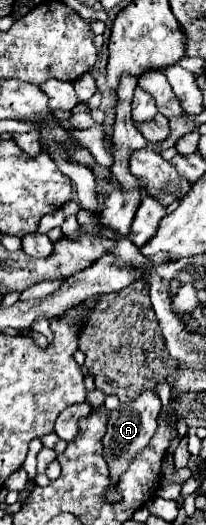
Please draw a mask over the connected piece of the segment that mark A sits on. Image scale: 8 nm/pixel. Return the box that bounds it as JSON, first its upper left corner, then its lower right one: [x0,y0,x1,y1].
[102,392,162,480]

